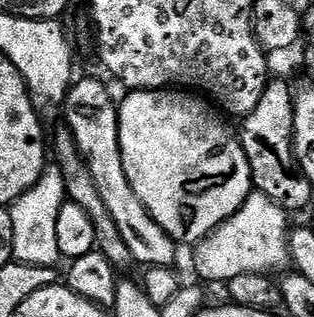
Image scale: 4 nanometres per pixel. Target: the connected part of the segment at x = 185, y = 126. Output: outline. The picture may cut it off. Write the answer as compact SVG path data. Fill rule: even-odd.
M175 87L170 89L137 89L128 92L126 96L127 98L123 102L121 100L118 102L117 108L119 111L119 146L121 147L121 155L125 163L125 175L129 179L129 187L133 187L137 199L141 199L141 203L149 211L151 218L161 227L161 231L169 234L180 246L194 246L196 243L202 241L204 237L209 236L225 219L232 217L253 191L251 172L249 171L249 159L245 155L243 144L240 143L236 130L234 128L231 130L222 121L224 118L216 112L212 102L204 99L202 96L196 95L194 92L180 91Z

